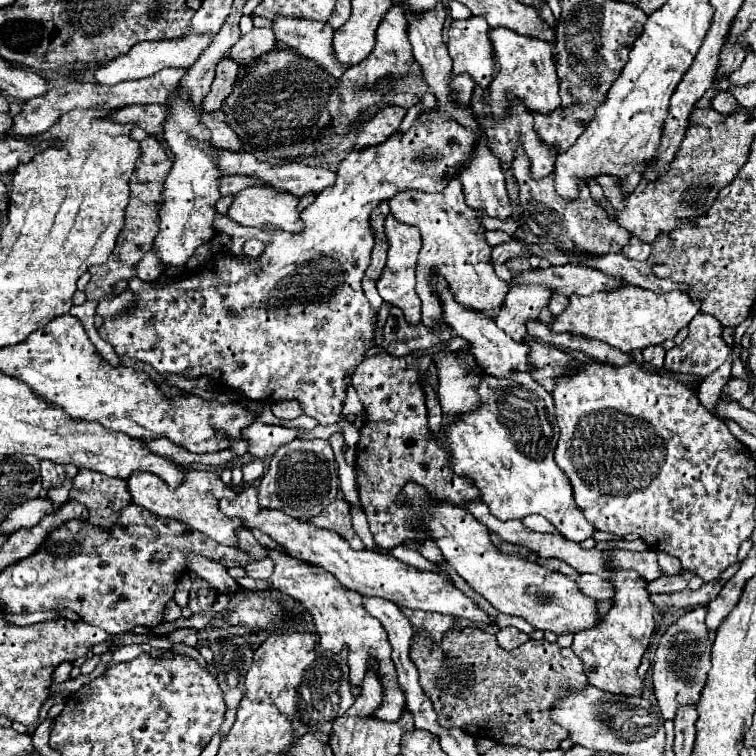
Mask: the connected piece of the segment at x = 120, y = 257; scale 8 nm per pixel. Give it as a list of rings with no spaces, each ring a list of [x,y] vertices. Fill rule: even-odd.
[[[148,136],[140,142],[140,158],[136,162],[136,170],[130,178],[130,202],[126,206],[126,218],[124,218],[124,228],[122,234],[118,234],[118,242],[114,252],[110,254],[108,262],[102,266],[92,266],[90,274],[92,280],[88,282],[84,294],[86,300],[104,300],[104,298],[114,298],[112,296],[112,286],[118,280],[130,280],[136,276],[136,266],[140,258],[152,248],[154,236],[158,234],[158,204],[162,202],[162,182],[166,180],[166,174],[170,172],[170,158],[164,150],[164,146]]]

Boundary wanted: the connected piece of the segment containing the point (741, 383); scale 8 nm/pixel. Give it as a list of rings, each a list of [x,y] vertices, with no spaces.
[[[730,378],[730,382],[722,388],[722,394],[730,396],[732,400],[740,400],[748,392],[748,382],[740,378]]]

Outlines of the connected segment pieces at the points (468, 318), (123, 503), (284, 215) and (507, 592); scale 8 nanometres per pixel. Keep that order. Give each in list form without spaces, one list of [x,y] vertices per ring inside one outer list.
[[[440,276],[432,278],[432,286],[438,290],[438,294],[442,298],[444,320],[452,326],[456,336],[466,338],[468,342],[472,342],[472,354],[474,354],[476,362],[482,364],[486,374],[490,374],[494,378],[502,378],[502,376],[510,376],[512,372],[530,372],[530,364],[526,364],[526,344],[524,342],[514,342],[510,336],[506,336],[496,326],[494,320],[482,316],[480,312],[466,310],[466,308],[458,306],[458,302],[454,298],[450,298],[450,292],[446,290],[446,282]]]
[[[80,470],[72,482],[70,498],[82,502],[90,512],[96,512],[96,520],[90,522],[98,528],[110,528],[118,520],[122,508],[132,504],[126,482],[120,478],[102,476],[98,472]]]
[[[248,188],[236,194],[228,210],[228,218],[240,226],[274,228],[298,234],[304,228],[298,198],[272,188]]]
[[[412,482],[404,486],[400,498],[408,500],[414,512],[424,512],[426,532],[442,550],[446,564],[450,564],[472,590],[484,596],[502,614],[520,616],[534,628],[552,630],[554,634],[576,634],[578,630],[594,628],[600,622],[598,602],[594,598],[586,598],[574,580],[538,562],[530,562],[528,558],[500,552],[490,538],[490,530],[470,512],[448,502],[426,502],[426,490]]]

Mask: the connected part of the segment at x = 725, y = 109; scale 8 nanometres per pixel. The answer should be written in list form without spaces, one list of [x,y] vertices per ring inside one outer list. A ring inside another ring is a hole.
[[[722,92],[722,94],[718,94],[718,96],[712,100],[712,108],[714,108],[716,112],[720,112],[720,114],[732,114],[732,112],[736,112],[736,110],[740,108],[740,104],[736,102],[736,98],[734,98],[732,94]]]

